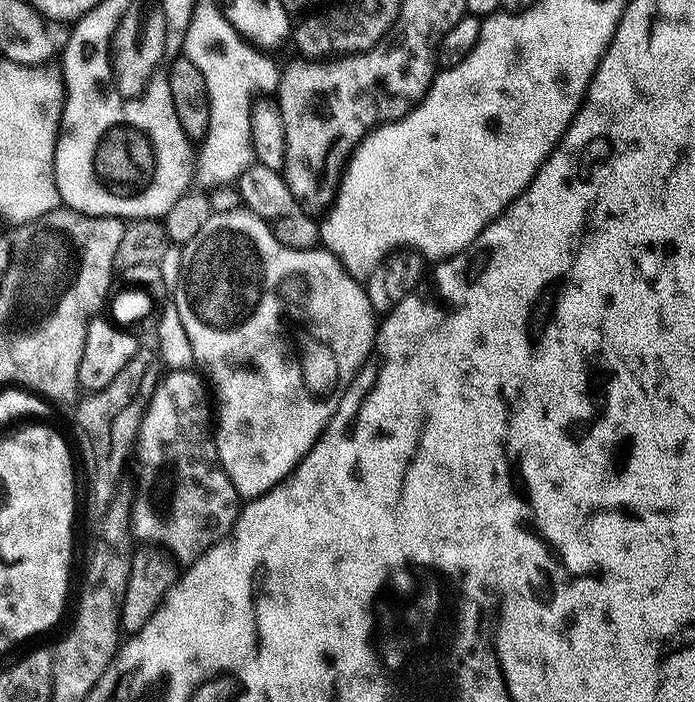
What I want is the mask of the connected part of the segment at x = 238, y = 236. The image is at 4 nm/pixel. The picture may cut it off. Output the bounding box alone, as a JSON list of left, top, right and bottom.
[174,210,378,498]

